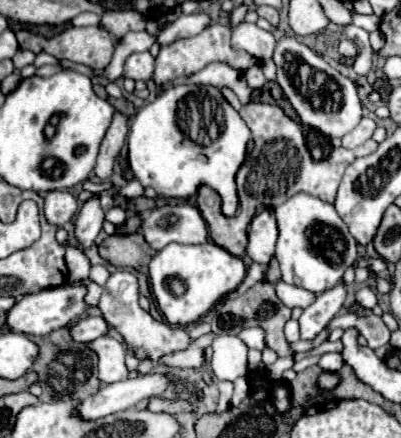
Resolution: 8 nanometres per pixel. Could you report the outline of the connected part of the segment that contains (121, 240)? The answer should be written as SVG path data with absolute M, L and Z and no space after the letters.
M133 233L107 237L99 247L99 255L115 267L133 267L137 271L147 273L145 269L155 251L147 245L141 233Z

